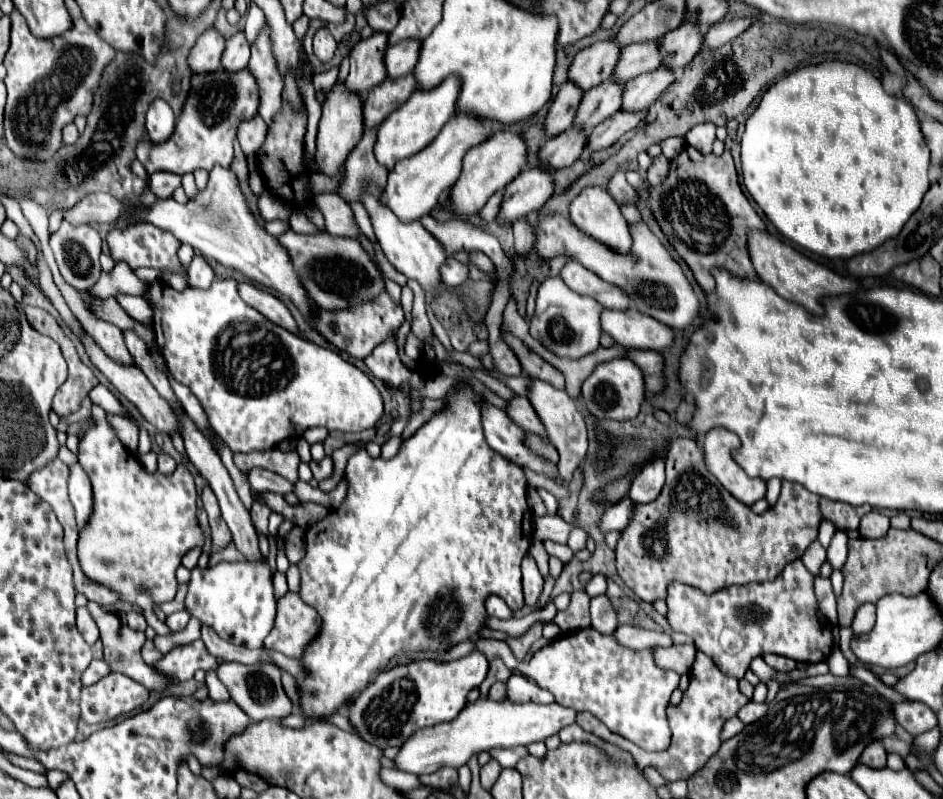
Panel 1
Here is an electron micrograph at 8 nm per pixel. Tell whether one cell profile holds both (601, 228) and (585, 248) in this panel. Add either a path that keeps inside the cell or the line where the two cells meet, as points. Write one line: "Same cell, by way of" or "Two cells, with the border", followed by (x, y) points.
Two cells, with the border (572, 221), (573, 225), (585, 233), (585, 235), (592, 237), (595, 241), (606, 245), (617, 253)

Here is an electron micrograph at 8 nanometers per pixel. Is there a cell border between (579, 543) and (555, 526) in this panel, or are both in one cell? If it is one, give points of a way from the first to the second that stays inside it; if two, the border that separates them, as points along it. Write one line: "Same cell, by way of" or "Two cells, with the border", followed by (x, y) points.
Two cells, with the border (568, 544), (569, 535), (571, 534), (571, 531), (574, 528), (579, 527)

